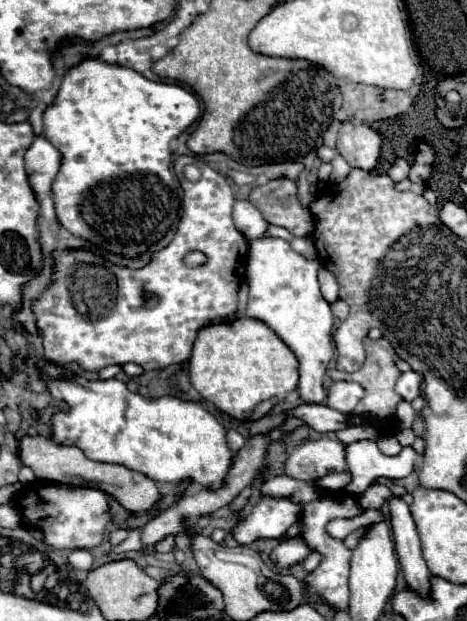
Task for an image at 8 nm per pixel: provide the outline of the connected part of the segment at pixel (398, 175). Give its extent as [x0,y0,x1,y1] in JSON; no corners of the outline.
[388,158,410,182]

